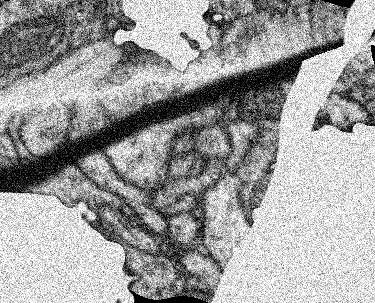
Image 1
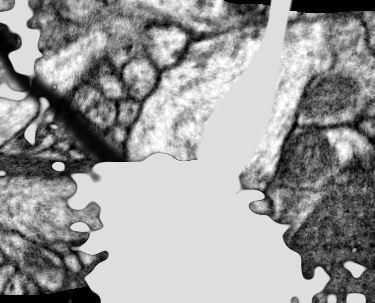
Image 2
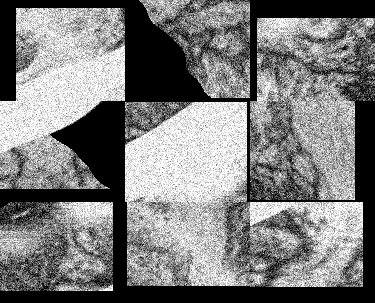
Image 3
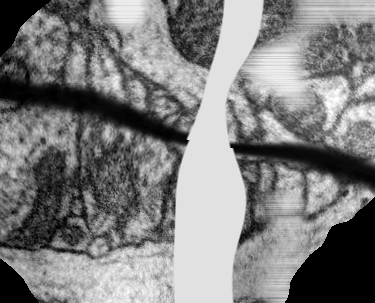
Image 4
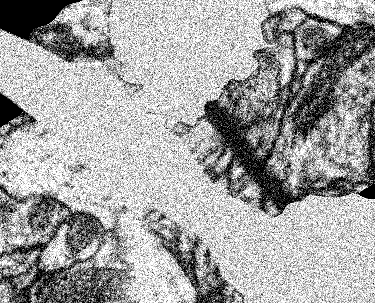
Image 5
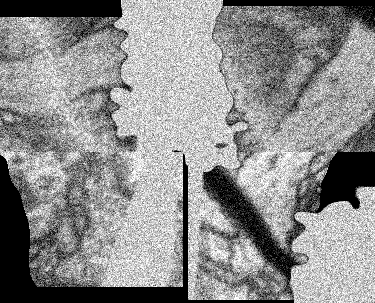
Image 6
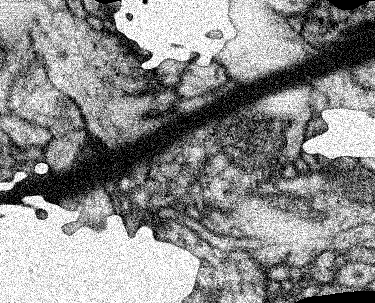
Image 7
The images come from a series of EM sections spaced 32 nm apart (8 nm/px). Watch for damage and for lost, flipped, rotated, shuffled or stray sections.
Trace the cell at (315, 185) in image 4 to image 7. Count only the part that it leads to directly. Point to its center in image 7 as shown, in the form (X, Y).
(170, 66)

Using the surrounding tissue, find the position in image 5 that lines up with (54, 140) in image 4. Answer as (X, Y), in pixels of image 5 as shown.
(295, 138)

